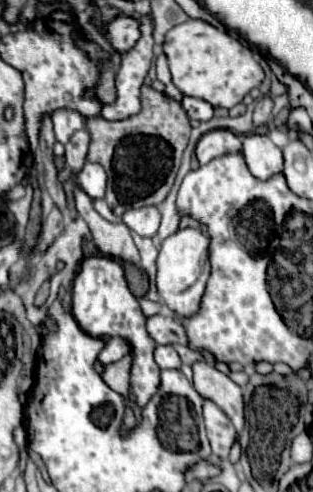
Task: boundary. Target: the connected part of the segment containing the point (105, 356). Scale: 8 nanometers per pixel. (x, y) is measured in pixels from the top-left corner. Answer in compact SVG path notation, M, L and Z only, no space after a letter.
M113 337L113 339L107 341L107 345L103 347L103 351L99 353L99 361L103 365L109 365L109 363L115 363L115 361L123 359L127 353L129 353L129 345L123 339Z

